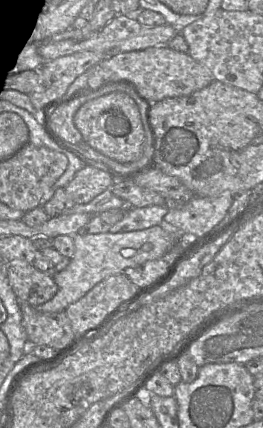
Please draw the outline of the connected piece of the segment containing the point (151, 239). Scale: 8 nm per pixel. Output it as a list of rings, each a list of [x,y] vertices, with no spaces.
[[[165,223],[143,230],[121,233],[75,234],[74,256],[66,268],[53,273],[58,290],[52,299],[39,306],[33,306],[42,313],[63,312],[90,291],[96,284],[109,276],[123,273],[126,268],[139,267],[149,260],[167,258],[171,246],[183,235],[175,227]]]

